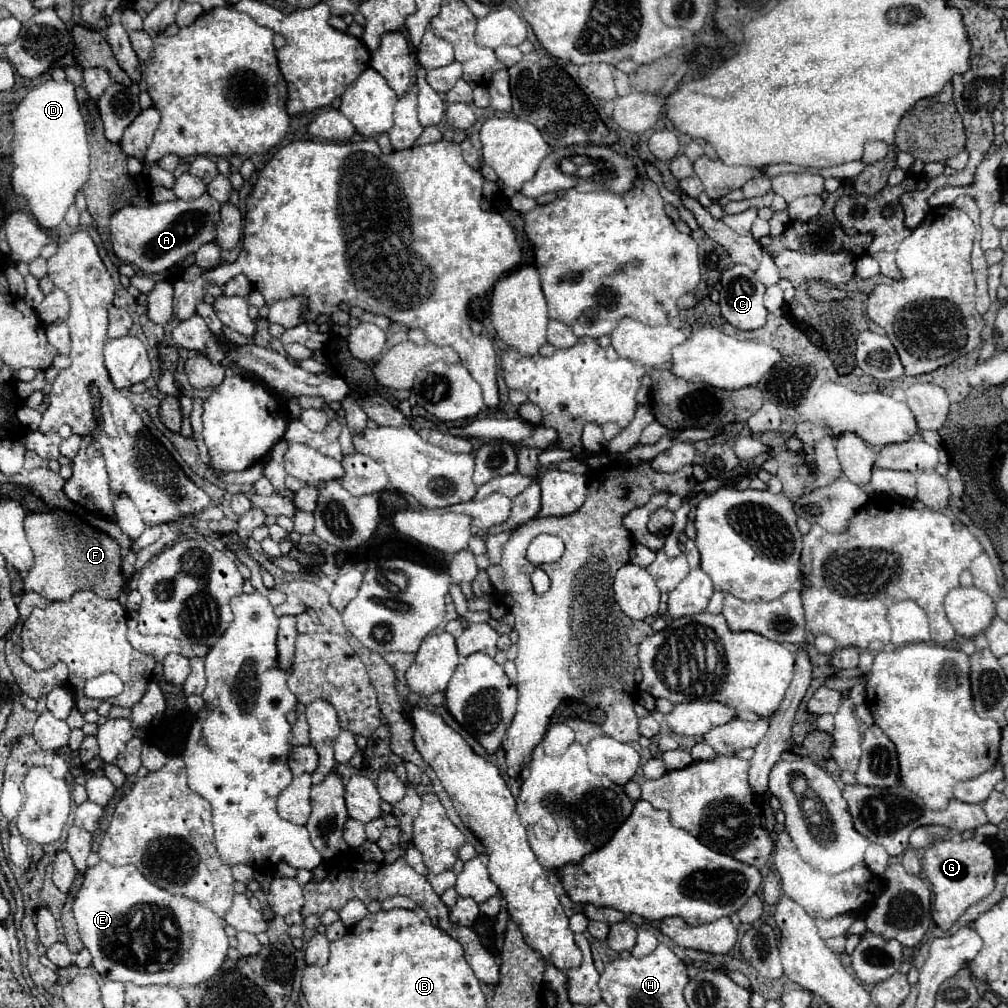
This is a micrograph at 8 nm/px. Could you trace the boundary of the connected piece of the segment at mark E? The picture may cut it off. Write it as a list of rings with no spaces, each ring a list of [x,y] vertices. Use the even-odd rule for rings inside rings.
[[[99,861],[95,867],[89,867],[85,871],[83,885],[75,895],[73,915],[77,921],[79,937],[93,955],[93,967],[107,981],[187,987],[213,977],[227,959],[229,939],[223,929],[225,921],[215,917],[215,913],[211,913],[211,909],[207,909],[205,905],[153,885],[141,875],[139,869],[135,869],[135,865],[115,867],[107,865],[107,861]]]

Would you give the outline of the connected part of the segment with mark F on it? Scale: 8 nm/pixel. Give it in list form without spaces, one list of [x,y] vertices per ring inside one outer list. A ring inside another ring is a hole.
[[[53,509],[47,513],[31,513],[25,517],[27,541],[35,553],[35,565],[23,579],[25,591],[35,591],[49,601],[67,601],[79,589],[95,591],[101,597],[117,597],[125,579],[121,571],[119,543],[111,539],[107,533],[89,529],[85,523],[79,525],[77,529],[79,535],[73,535],[75,521],[71,519],[73,515],[69,515],[63,509]],[[67,523],[73,523],[73,525],[67,525]],[[67,545],[71,547],[69,551],[67,551]]]

